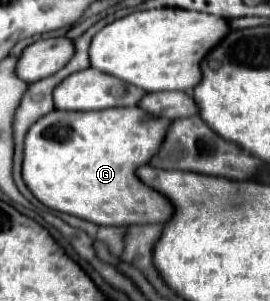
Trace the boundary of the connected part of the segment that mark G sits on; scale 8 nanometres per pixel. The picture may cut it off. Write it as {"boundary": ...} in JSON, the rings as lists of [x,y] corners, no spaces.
{"boundary":[[[113,107],[101,111],[51,111],[41,117],[25,137],[25,159],[23,159],[23,179],[35,197],[61,213],[75,215],[79,219],[97,225],[143,225],[161,223],[165,225],[173,217],[173,203],[153,187],[145,185],[137,177],[137,169],[147,165],[161,149],[171,121],[151,117],[141,107]]]}

